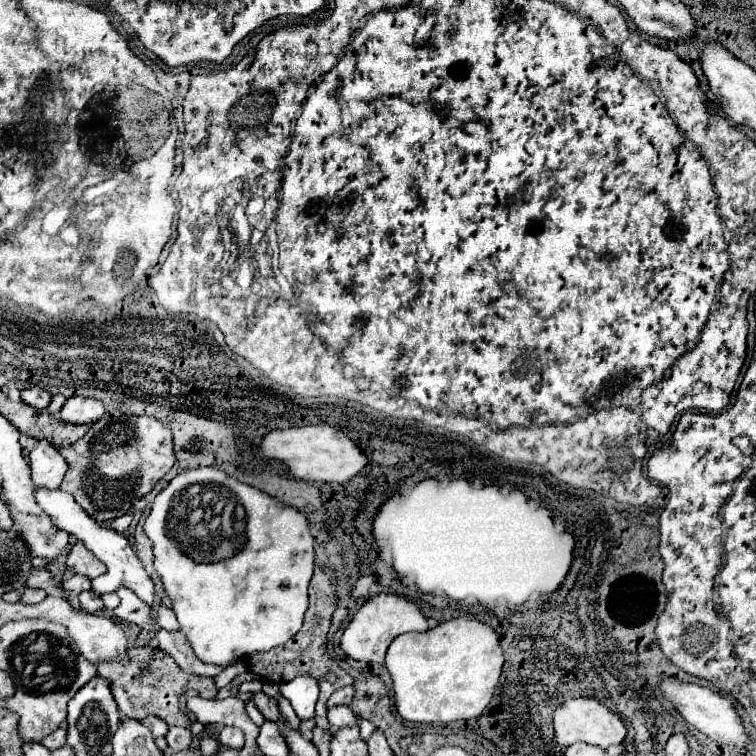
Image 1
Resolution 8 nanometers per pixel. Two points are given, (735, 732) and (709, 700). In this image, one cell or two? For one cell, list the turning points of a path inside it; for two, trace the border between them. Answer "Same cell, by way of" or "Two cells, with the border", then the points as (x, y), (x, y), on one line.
Same cell, by way of (723, 716)

